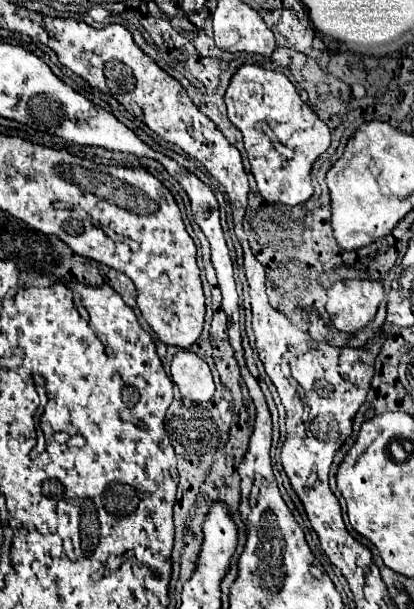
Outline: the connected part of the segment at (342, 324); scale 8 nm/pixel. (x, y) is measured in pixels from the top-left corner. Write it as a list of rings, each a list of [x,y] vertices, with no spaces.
[[[336,281],[328,289],[326,311],[338,331],[356,333],[374,319],[382,297],[384,289],[378,281]]]

